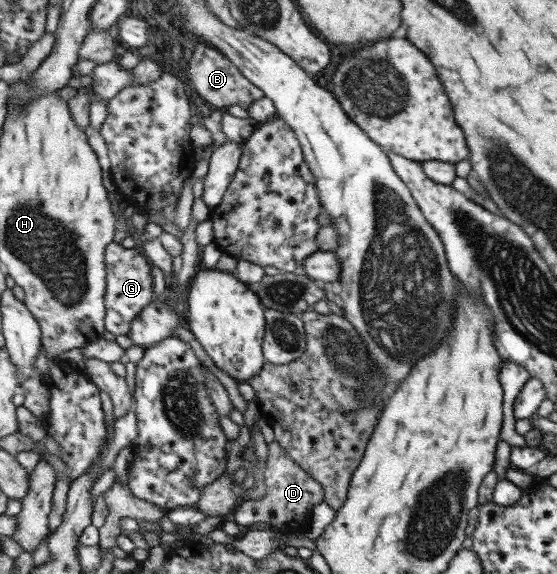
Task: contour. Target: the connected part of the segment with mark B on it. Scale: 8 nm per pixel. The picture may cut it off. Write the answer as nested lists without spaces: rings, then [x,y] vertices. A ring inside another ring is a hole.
[[[201,40],[197,41],[196,49],[192,53],[192,59],[188,63],[188,78],[198,95],[203,98],[208,106],[215,110],[219,108],[223,111],[229,106],[235,105],[246,110],[253,102],[266,97],[254,83],[242,74],[239,68],[235,66],[235,63],[226,58],[222,50]]]

